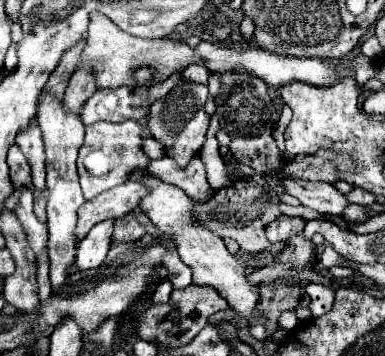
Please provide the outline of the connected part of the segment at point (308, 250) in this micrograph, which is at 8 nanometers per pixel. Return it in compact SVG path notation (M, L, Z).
M298 232L286 240L284 250L278 256L272 256L274 262L280 264L292 264L296 270L302 270L306 264L312 262L314 254L314 242L304 236L304 232Z

